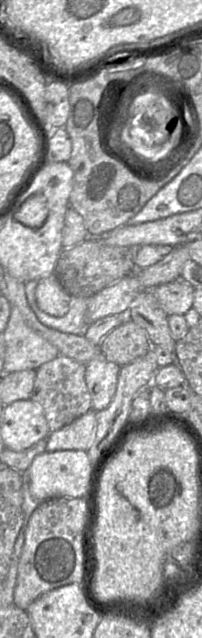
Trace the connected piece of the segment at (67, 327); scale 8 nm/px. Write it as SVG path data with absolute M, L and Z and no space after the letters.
M30 280L25 283L27 301L38 320L45 326L57 331L69 334L84 335L88 327L87 299L79 296L71 296L69 311L61 317L50 315L37 304L36 287L38 280Z

